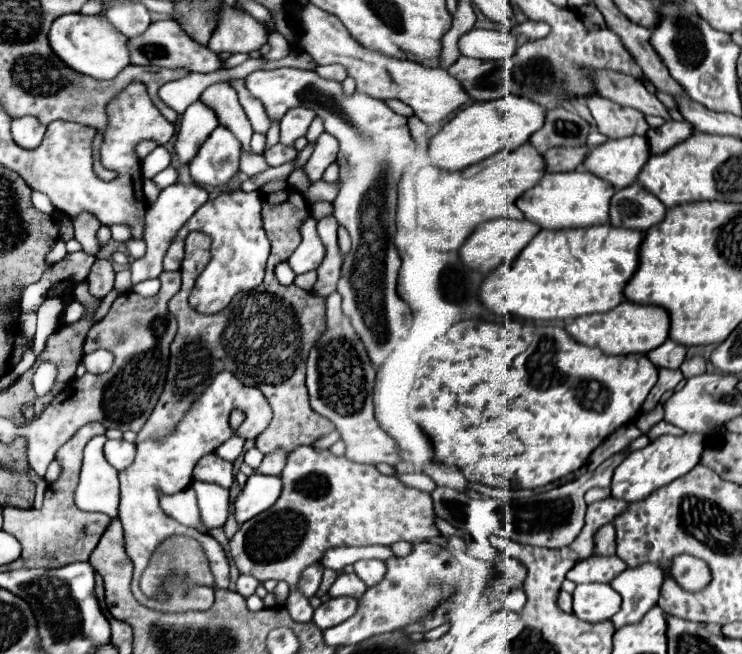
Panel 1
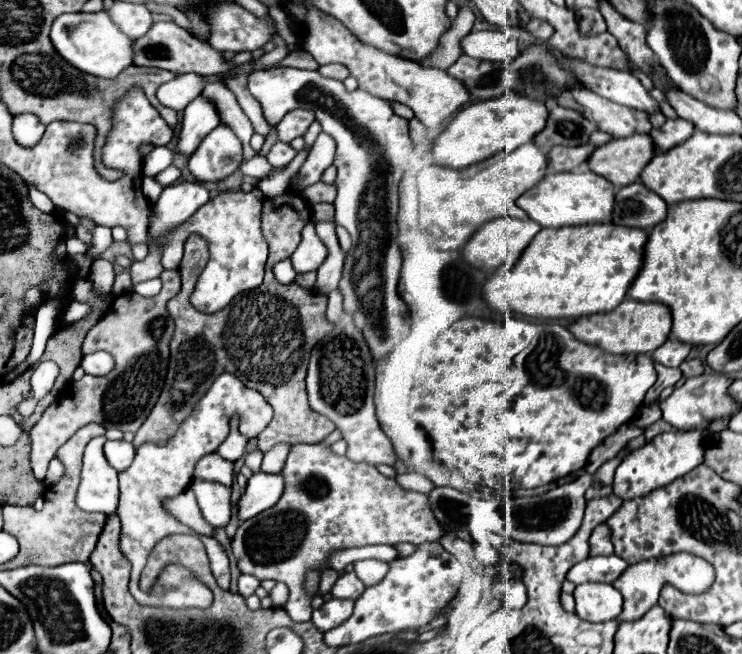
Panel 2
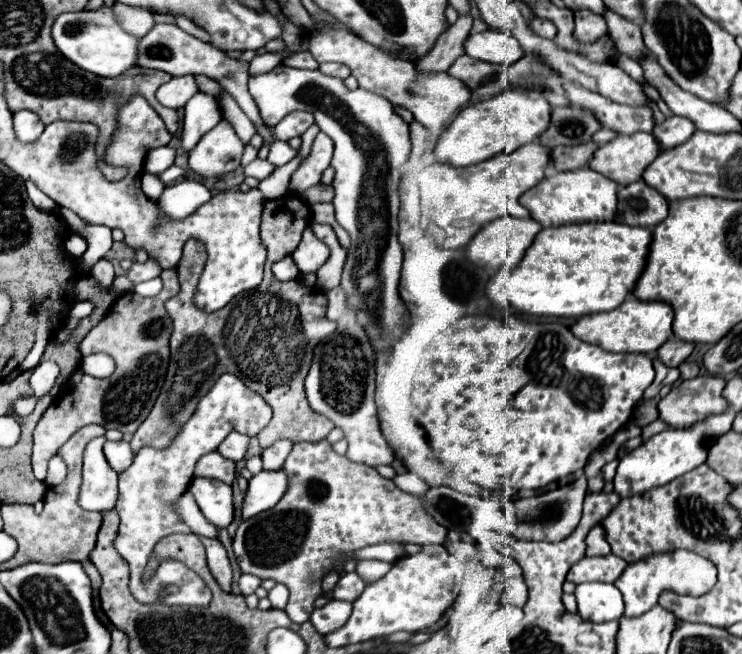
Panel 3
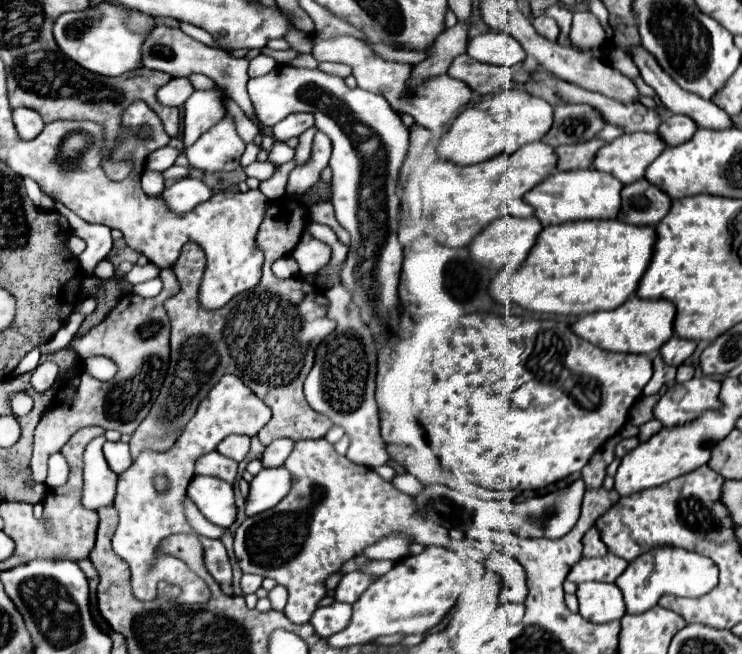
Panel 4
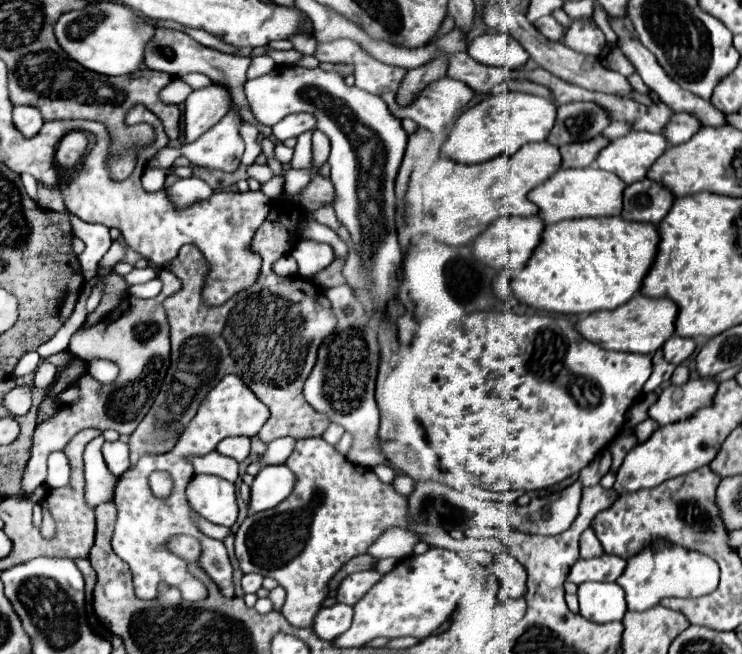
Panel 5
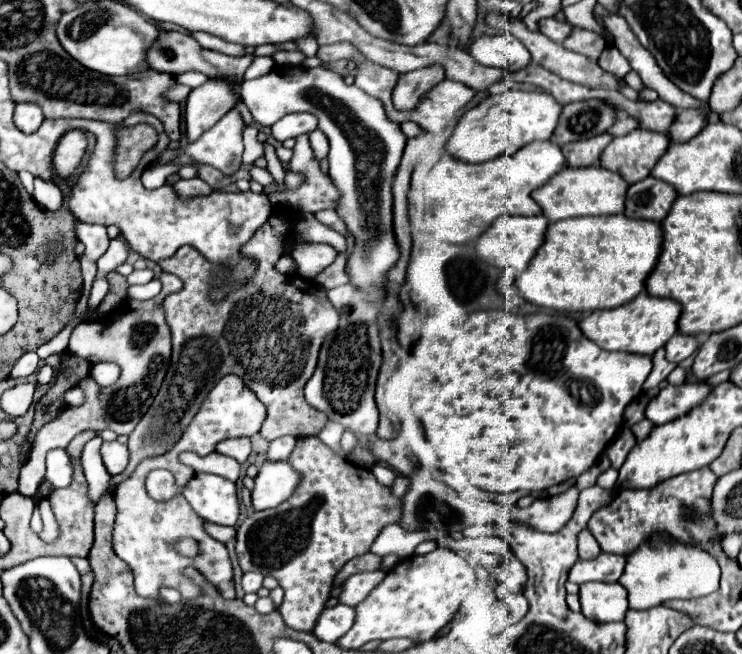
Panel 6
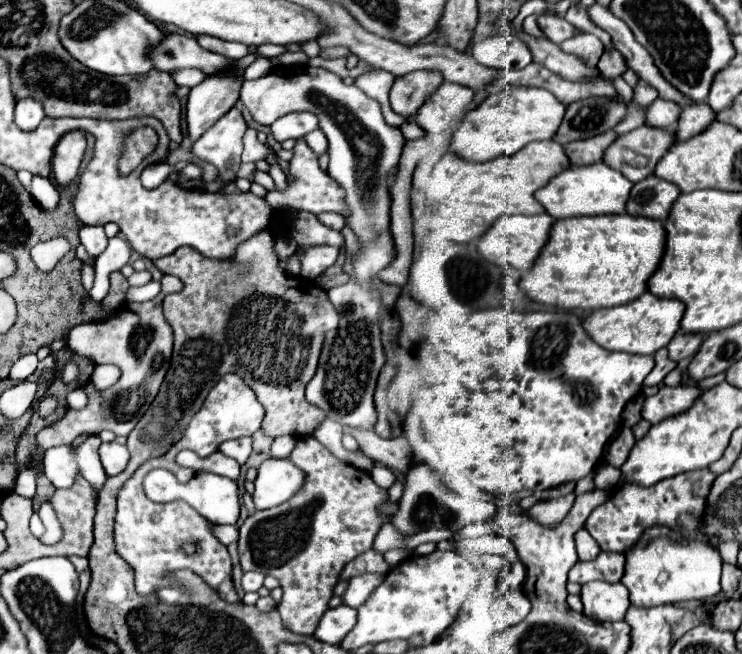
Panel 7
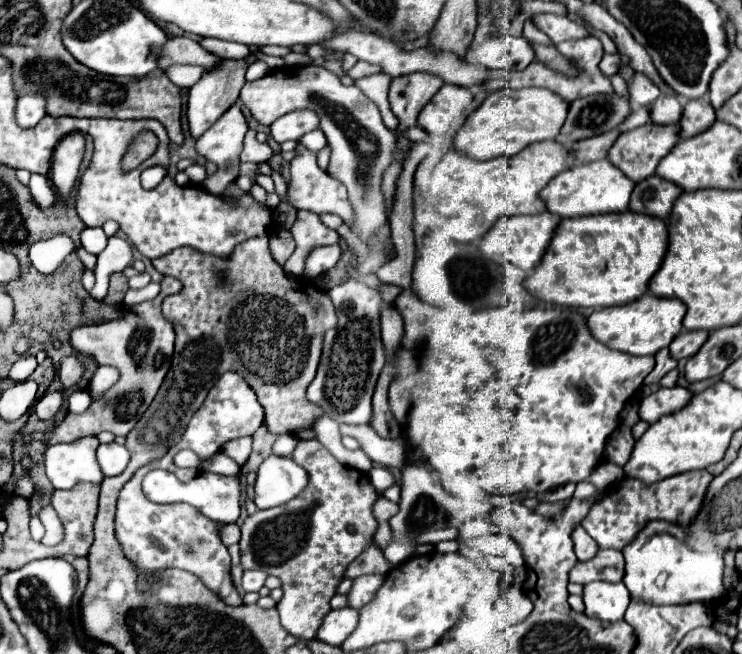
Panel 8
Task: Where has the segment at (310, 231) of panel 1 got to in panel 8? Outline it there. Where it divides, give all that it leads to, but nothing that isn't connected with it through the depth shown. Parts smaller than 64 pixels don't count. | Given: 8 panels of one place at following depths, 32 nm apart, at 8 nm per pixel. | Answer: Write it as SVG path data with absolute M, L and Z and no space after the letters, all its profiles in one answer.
M320 246L320 248L314 248L308 256L306 256L306 262L304 262L304 276L306 278L316 278L324 272L328 272L330 268L336 266L336 262L340 260L340 246Z

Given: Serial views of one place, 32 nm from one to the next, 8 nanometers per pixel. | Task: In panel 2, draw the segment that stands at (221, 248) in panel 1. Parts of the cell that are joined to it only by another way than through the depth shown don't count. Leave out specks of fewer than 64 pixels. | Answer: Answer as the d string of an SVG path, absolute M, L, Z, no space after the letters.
M254 188L252 192L220 192L216 198L208 200L194 216L190 216L182 226L178 226L172 236L168 236L164 252L162 252L162 266L166 270L178 270L184 243L190 234L200 234L210 244L210 260L200 274L196 288L190 296L190 302L200 312L216 312L222 310L236 294L254 290L262 284L264 266L268 258L268 242L264 242L264 234L260 228L260 212L262 212L262 192Z

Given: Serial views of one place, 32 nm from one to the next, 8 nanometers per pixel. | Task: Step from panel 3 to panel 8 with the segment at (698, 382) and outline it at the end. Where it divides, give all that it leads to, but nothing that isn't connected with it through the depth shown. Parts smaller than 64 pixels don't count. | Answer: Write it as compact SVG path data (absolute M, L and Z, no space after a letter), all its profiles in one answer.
M682 386L660 388L656 394L650 394L650 396L642 398L640 418L654 424L662 416L678 412L680 408L684 408L692 400L692 396L694 396L694 392L690 392L688 388L682 388Z

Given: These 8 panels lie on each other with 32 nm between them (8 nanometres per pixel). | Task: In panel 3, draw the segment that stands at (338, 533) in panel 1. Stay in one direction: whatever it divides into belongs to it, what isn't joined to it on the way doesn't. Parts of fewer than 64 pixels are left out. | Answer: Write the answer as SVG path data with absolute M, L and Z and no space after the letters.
M298 442L284 462L284 472L288 476L288 492L280 502L260 516L242 520L234 536L234 556L244 574L254 574L262 580L272 578L282 582L290 590L290 598L284 611L292 622L306 622L314 610L314 600L322 594L320 580L326 572L334 570L338 556L352 550L380 544L380 542L412 542L412 544L442 544L448 530L440 526L422 506L422 496L412 496L396 488L394 480L388 480L368 464L356 464L346 456L338 456L332 446L322 442Z

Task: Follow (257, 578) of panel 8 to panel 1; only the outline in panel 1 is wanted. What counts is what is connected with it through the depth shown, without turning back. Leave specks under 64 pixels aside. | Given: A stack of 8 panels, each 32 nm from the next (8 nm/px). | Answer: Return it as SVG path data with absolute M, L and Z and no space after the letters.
M240 576L238 582L236 582L236 592L242 594L244 598L248 598L250 594L254 594L254 590L256 590L258 584L260 582L256 578L252 578L252 576Z

